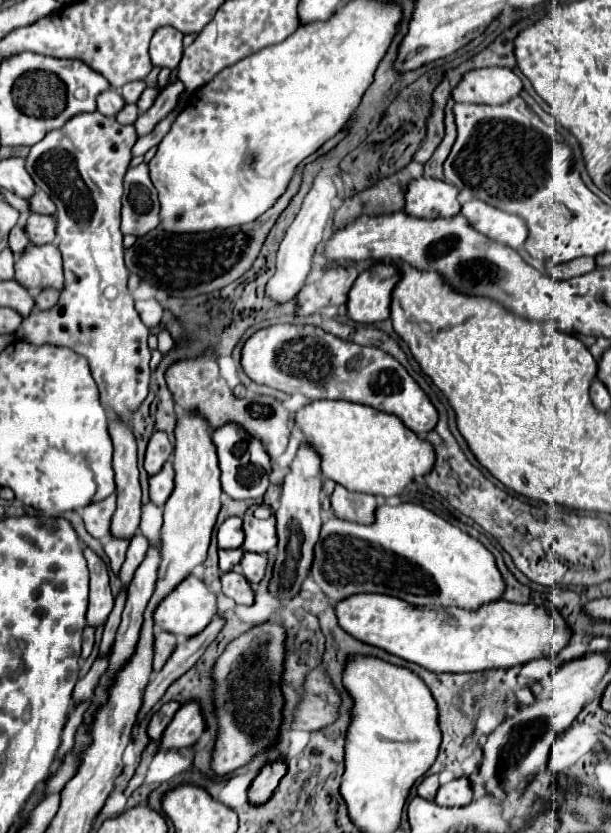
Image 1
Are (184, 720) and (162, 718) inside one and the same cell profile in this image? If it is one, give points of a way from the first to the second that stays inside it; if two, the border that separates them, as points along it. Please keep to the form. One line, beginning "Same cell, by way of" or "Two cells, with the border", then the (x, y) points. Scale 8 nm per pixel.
Two cells, with the border (160, 739), (162, 738), (165, 729), (169, 726), (169, 723), (171, 723), (171, 721), (173, 720), (175, 713), (180, 709), (180, 704)

